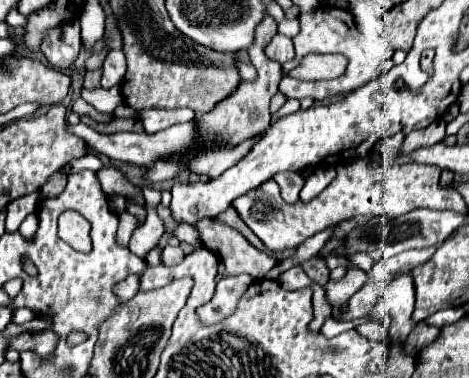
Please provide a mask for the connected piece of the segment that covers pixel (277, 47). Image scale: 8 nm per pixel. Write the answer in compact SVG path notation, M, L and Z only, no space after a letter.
M276 33L272 37L272 41L266 45L266 55L270 59L274 59L274 61L279 61L281 64L290 61L294 57L294 47L292 47L290 37Z

